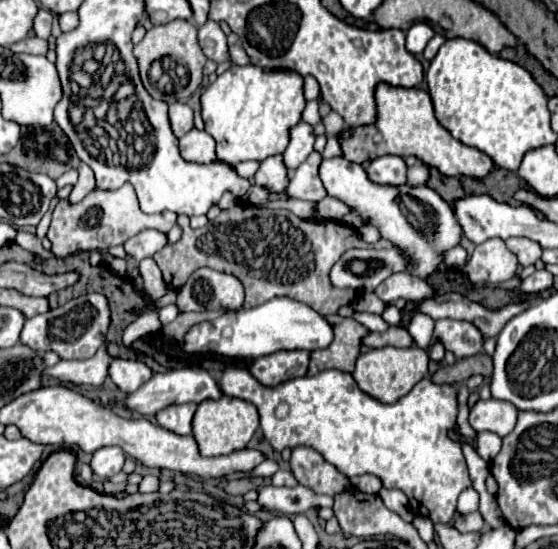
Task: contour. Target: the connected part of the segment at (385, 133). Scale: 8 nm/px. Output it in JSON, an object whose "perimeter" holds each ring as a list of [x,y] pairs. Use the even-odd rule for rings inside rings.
{"perimeter":[[[382,83],[376,89],[376,107],[378,107],[378,119],[374,125],[354,127],[350,139],[346,141],[340,139],[344,157],[348,161],[364,163],[382,155],[416,157],[424,161],[428,167],[436,167],[440,173],[448,177],[472,177],[472,179],[484,179],[494,169],[494,163],[488,155],[456,141],[438,123],[438,119],[434,117],[432,99],[422,89],[418,87],[404,89],[404,87],[392,87]]]}

